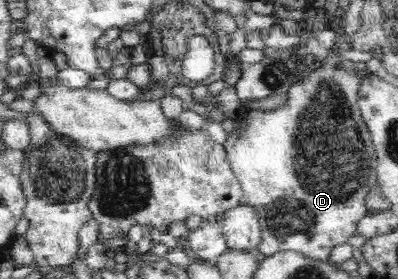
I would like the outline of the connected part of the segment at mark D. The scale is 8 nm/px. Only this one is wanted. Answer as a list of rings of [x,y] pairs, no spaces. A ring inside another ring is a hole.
[[[330,64],[321,65],[309,73],[301,73],[298,81],[293,82],[293,85],[287,91],[287,101],[275,109],[262,111],[261,109],[244,109],[240,108],[238,118],[235,119],[235,125],[231,133],[228,133],[228,138],[224,143],[225,153],[229,158],[229,165],[233,170],[233,175],[237,178],[241,186],[241,203],[253,207],[257,212],[259,223],[261,224],[262,240],[258,245],[258,249],[269,256],[280,251],[290,251],[301,254],[310,260],[316,262],[327,262],[331,251],[348,241],[349,237],[354,235],[355,225],[369,211],[365,209],[365,195],[371,187],[375,186],[377,172],[375,171],[376,151],[368,125],[363,119],[358,99],[360,96],[360,87],[363,79],[359,77],[356,70],[338,69]]]

